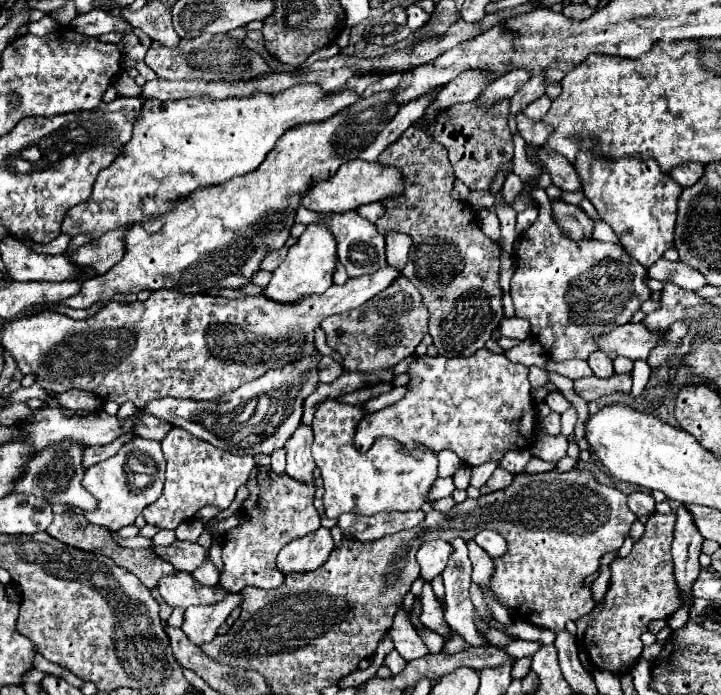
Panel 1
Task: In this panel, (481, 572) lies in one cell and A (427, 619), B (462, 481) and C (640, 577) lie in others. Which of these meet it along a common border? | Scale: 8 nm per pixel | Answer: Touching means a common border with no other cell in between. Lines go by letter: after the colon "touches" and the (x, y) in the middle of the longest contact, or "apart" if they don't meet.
A: apart
B: apart
C: apart

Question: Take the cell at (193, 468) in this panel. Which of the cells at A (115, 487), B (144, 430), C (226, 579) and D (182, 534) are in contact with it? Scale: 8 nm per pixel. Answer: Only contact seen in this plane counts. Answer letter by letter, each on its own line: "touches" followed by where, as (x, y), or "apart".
A: touches (154, 500)
B: touches (166, 434)
C: touches (250, 473)
D: touches (182, 522)

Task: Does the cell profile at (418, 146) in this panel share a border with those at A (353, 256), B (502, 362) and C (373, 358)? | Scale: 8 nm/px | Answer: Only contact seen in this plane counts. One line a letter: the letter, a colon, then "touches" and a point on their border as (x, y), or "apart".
A: touches (378, 230)
B: touches (461, 356)
C: touches (421, 298)

